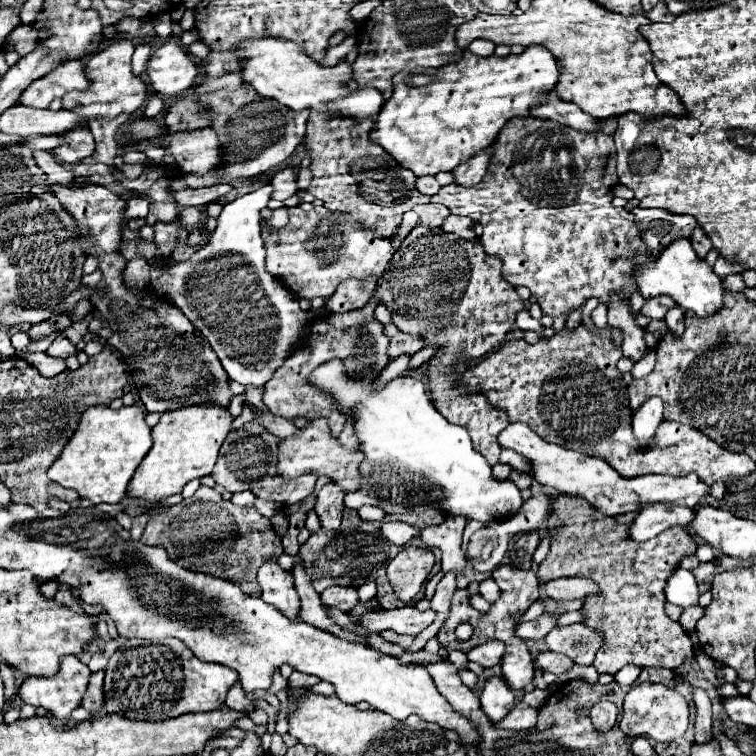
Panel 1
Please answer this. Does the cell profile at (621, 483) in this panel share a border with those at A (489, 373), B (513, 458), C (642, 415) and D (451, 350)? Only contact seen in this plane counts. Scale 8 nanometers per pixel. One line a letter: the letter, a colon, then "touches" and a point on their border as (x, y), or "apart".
A: touches (605, 460)
B: touches (521, 455)
C: apart
D: touches (498, 435)

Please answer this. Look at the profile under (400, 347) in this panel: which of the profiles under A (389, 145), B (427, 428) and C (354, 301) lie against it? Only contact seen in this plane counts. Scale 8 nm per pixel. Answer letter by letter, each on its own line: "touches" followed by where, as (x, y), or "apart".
A: apart
B: apart
C: apart

